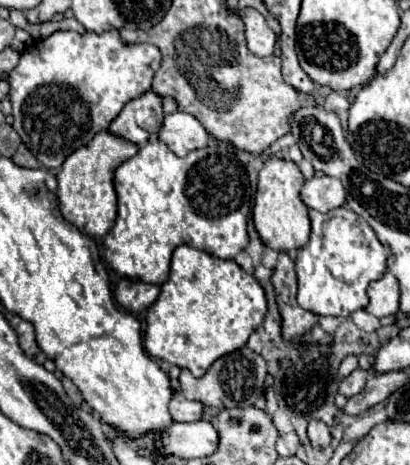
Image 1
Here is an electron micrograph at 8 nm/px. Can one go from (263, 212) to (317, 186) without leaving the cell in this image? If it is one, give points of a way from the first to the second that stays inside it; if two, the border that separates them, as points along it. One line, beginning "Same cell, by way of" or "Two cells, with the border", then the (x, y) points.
Two cells, with the border (305, 181), (304, 186), (301, 190), (301, 198), (302, 201), (306, 204), (306, 207), (309, 207), (309, 210)

